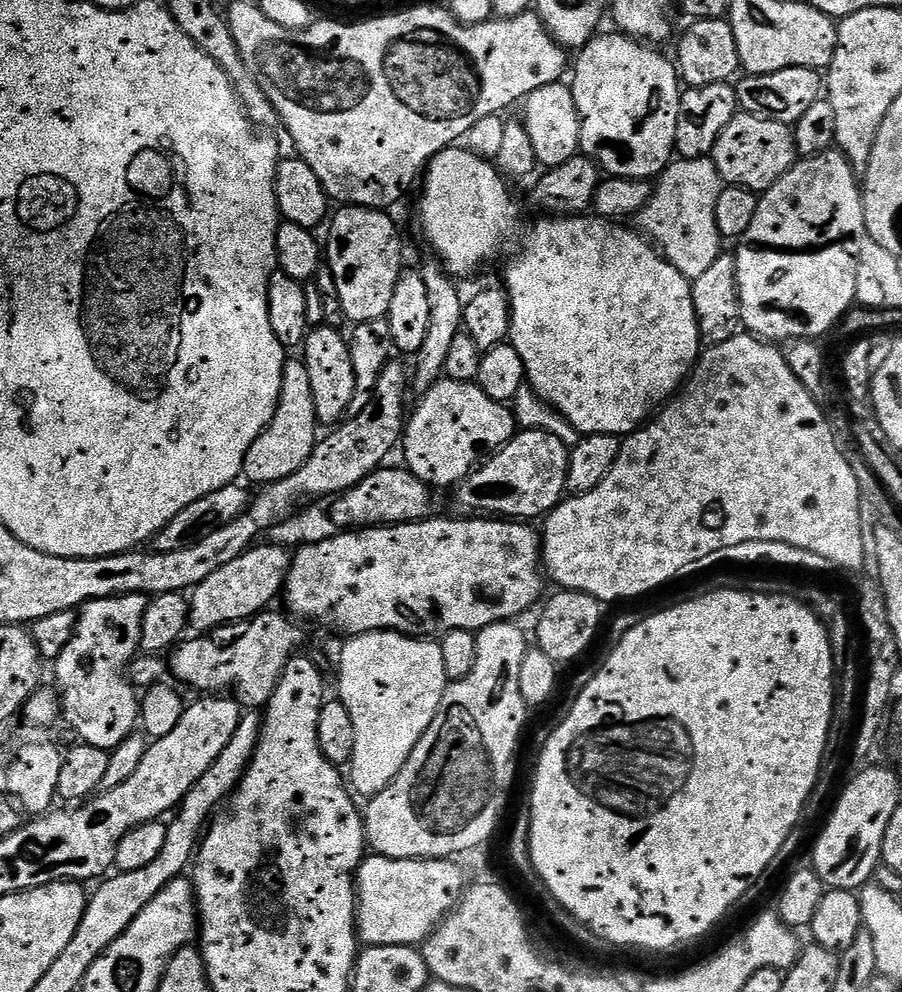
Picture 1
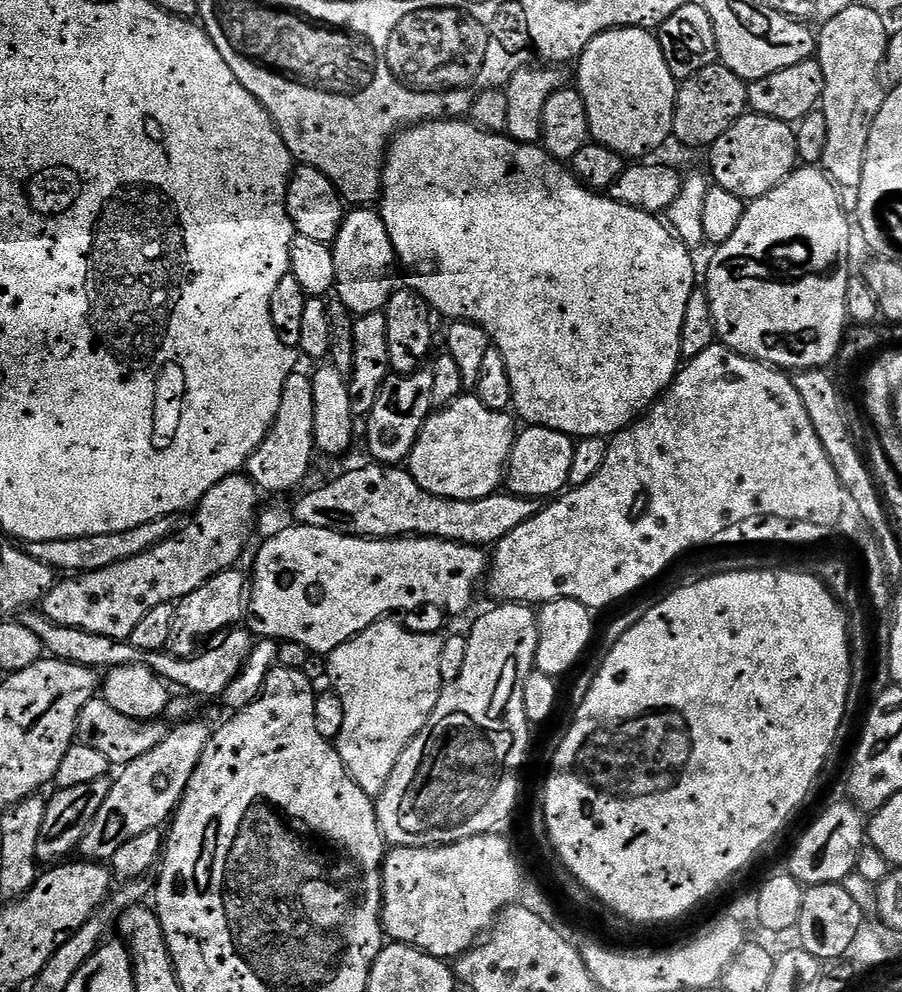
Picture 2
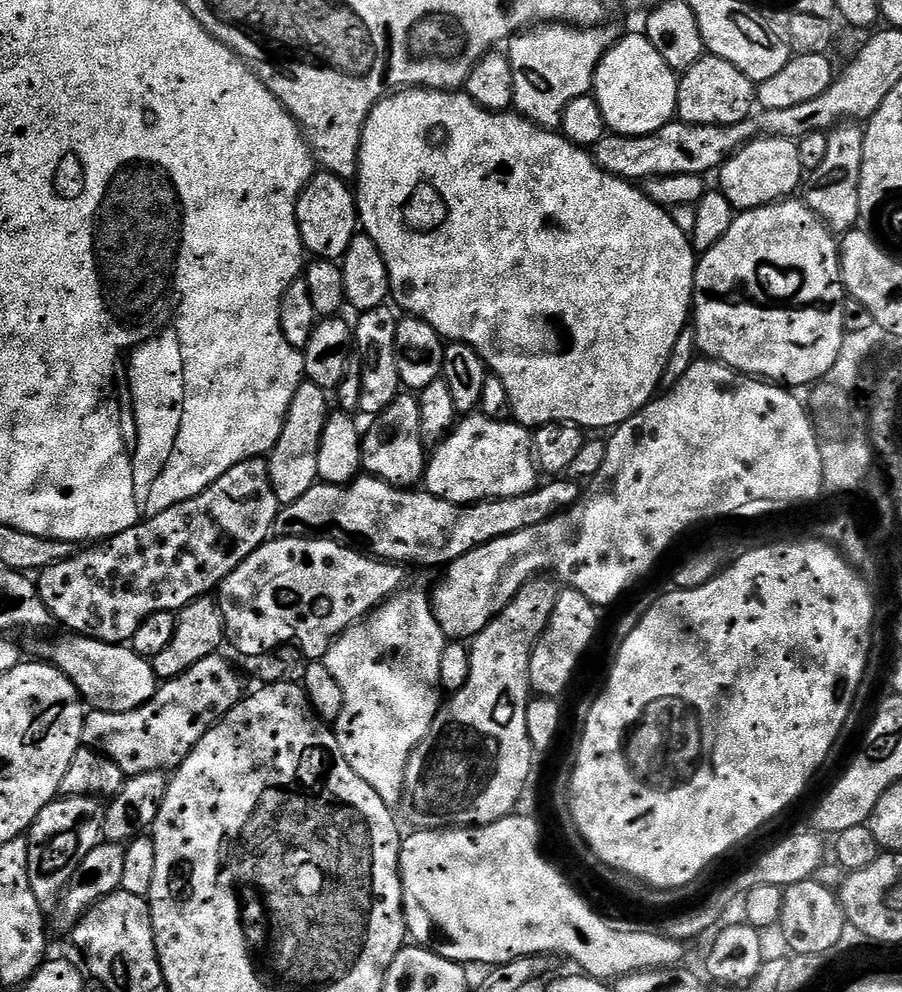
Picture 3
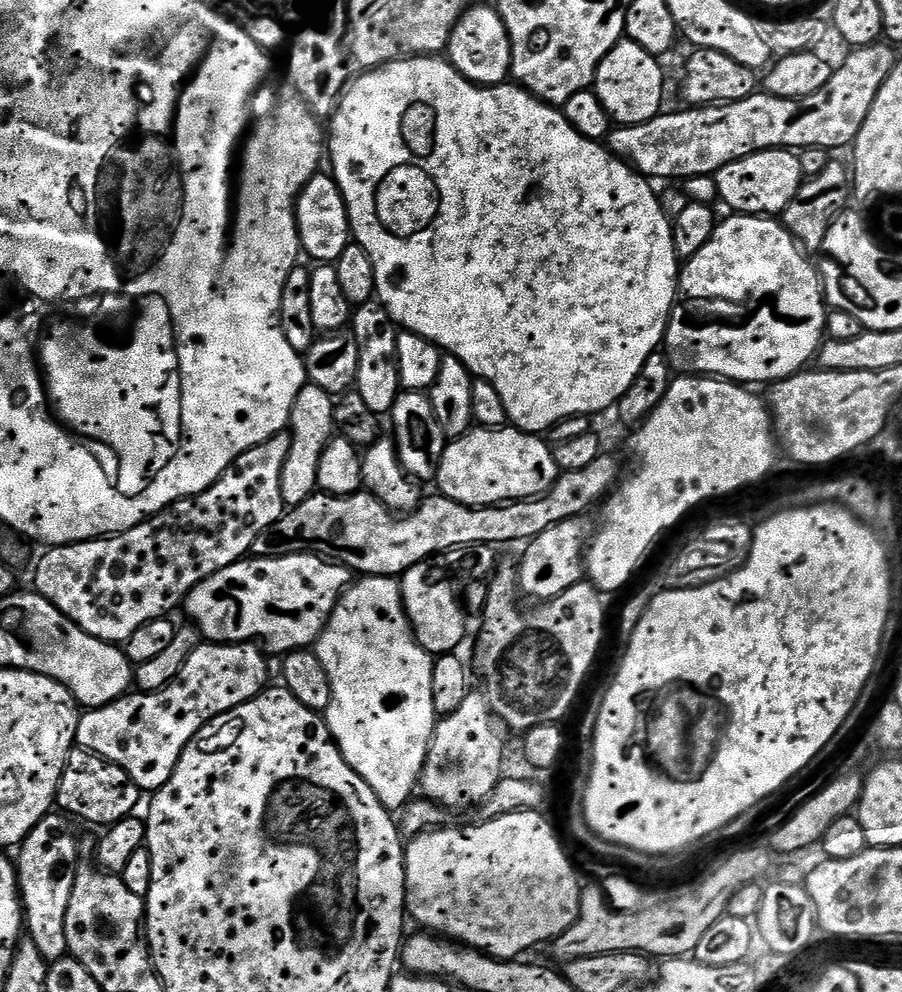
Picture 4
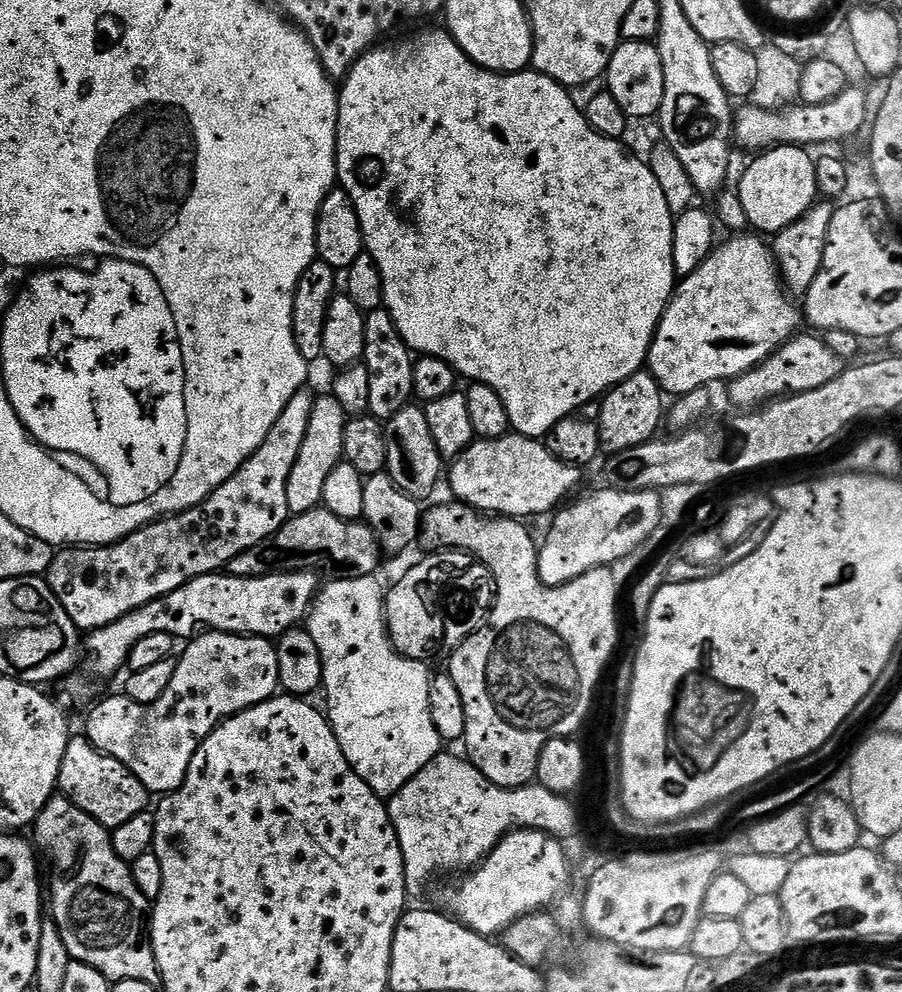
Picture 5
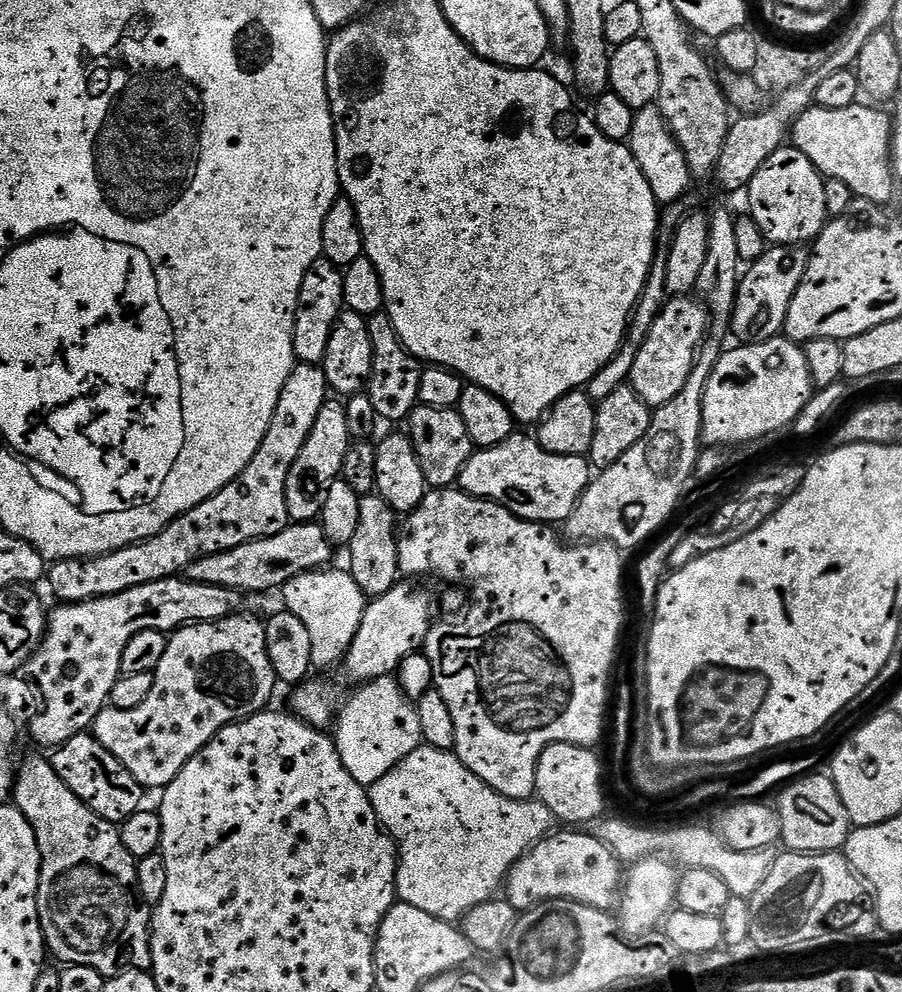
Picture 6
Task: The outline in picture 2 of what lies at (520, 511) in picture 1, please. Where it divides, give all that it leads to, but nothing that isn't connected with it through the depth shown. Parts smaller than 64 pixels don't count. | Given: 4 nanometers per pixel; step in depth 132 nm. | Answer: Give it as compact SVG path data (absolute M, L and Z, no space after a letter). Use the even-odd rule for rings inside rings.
M528 426L517 435L514 446L512 447L512 456L508 460L506 469L506 488L511 495L524 496L527 500L543 501L547 498L556 498L569 487L570 466L574 459L574 450L576 449L573 437L567 436L564 432L550 430L549 428L538 428Z

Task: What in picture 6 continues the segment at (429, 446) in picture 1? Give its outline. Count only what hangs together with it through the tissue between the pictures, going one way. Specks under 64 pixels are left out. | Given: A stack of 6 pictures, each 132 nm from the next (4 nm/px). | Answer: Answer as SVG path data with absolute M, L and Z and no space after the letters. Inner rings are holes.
M514 434L498 446L473 451L462 470L458 487L461 492L468 492L471 496L477 496L483 500L492 500L495 504L510 509L514 515L522 520L532 520L536 524L556 526L570 518L570 514L578 506L582 494L588 489L594 472L585 457L550 454L540 445L539 440L531 435L528 436Z

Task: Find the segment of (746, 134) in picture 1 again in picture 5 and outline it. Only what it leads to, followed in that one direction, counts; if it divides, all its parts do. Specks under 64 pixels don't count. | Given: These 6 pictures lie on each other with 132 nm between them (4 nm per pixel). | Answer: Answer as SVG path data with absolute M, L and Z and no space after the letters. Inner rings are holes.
M777 146L761 151L740 176L738 193L749 225L757 233L775 234L798 222L817 203L813 153L800 146Z

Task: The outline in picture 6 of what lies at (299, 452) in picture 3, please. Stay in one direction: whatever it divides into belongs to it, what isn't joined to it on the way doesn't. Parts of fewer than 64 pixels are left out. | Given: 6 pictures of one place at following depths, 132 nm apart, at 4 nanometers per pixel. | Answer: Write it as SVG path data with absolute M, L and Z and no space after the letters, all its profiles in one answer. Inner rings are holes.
M329 398L318 410L318 419L314 422L314 430L310 430L310 438L306 438L306 446L298 453L294 466L290 466L290 474L286 478L286 506L289 521L298 524L319 521L322 506L326 506L326 494L334 481L341 479L343 463L350 444L353 443L350 426L346 426L346 410L339 399Z

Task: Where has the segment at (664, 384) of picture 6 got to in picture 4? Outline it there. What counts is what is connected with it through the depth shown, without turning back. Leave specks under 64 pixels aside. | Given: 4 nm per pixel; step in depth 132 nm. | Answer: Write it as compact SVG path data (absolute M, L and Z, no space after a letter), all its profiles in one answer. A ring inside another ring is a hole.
M743 214L729 215L729 220L721 219L717 223L714 234L698 254L687 257L680 274L680 287L682 295L678 300L678 307L672 313L672 319L668 322L668 334L666 337L666 355L669 365L677 373L689 376L715 376L722 380L739 382L745 386L752 384L766 384L772 386L776 381L788 379L796 373L803 372L808 364L817 359L821 345L826 339L828 331L828 313L830 305L824 295L824 281L819 267L816 268L808 261L809 253L801 245L797 244L792 233L784 227L779 219L766 216L746 216Z

